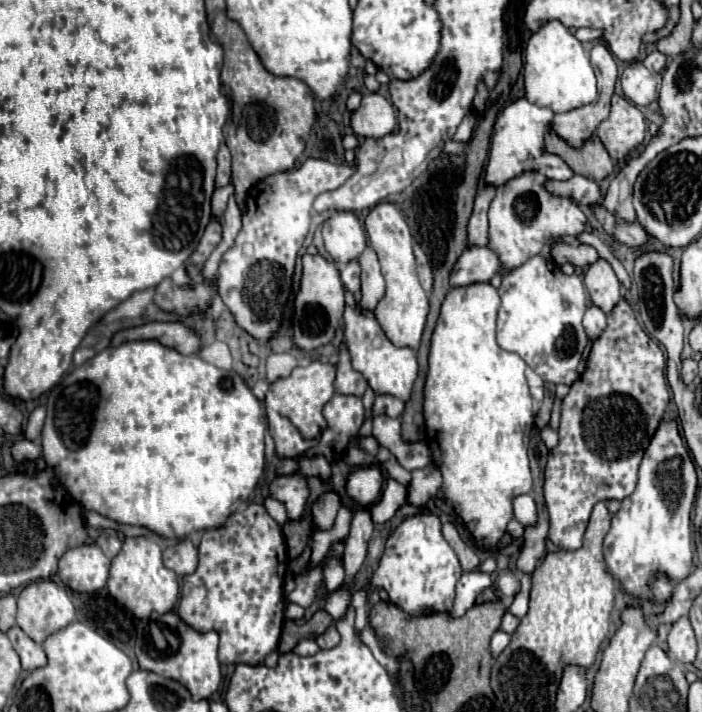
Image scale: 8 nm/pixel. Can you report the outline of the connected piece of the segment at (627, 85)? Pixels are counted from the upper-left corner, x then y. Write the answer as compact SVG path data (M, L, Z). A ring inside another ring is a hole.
M630 62L620 76L622 90L636 106L648 106L656 98L656 76L642 64Z

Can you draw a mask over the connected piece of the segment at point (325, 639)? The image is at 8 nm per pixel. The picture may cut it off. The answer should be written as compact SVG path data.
M330 626L324 634L320 634L320 636L316 638L316 644L318 644L320 648L334 648L338 642L340 642L340 634L338 634L338 630L336 630L334 626Z

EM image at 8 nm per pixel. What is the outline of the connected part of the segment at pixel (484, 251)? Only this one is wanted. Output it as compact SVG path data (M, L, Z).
M470 246L458 258L450 286L470 286L478 282L490 282L496 272L502 272L502 262L498 262L498 254L488 246Z

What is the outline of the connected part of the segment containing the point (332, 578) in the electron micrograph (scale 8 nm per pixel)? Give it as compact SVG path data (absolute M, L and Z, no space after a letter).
M334 544L328 554L326 566L324 566L324 578L326 578L328 592L334 592L344 580L344 566L340 562L340 556L342 556L342 544Z

